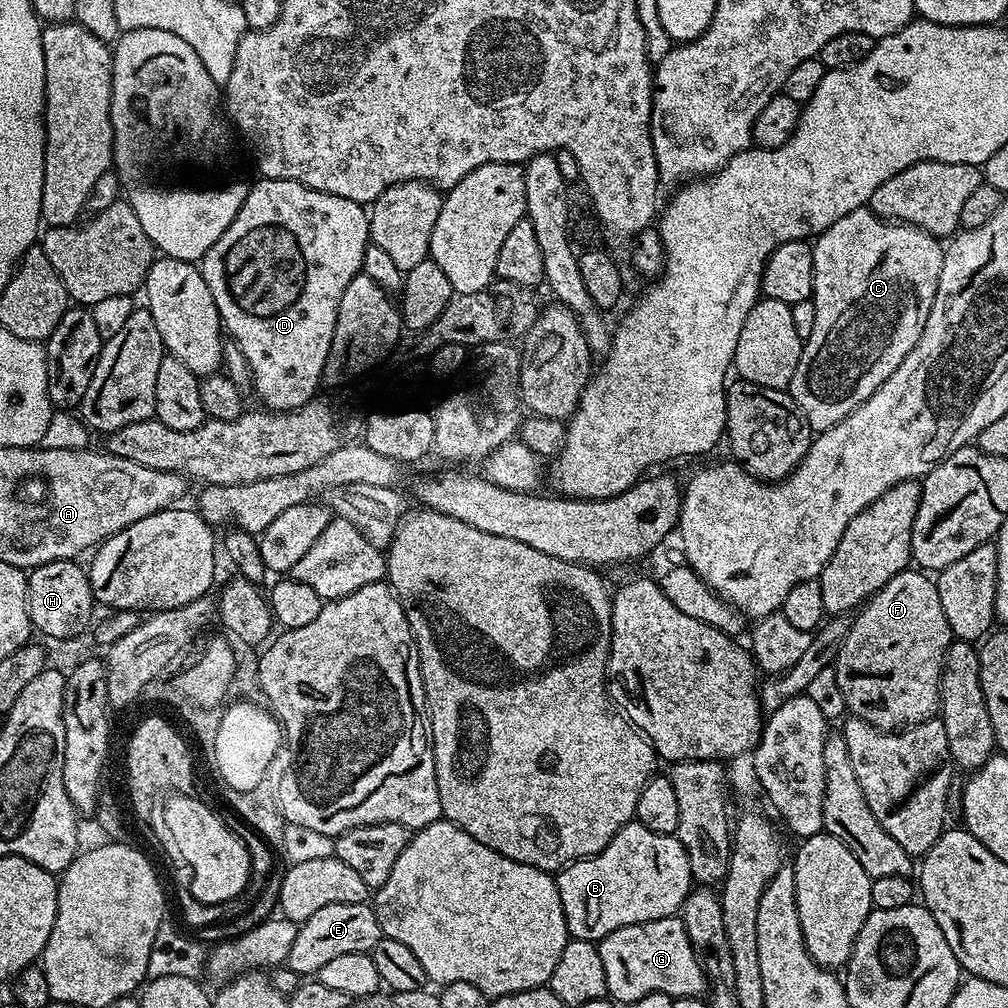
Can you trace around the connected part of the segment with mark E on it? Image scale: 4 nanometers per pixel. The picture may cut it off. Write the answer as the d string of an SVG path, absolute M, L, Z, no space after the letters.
M371 903L335 904L317 910L299 925L297 938L290 947L286 966L301 978L319 974L326 962L331 962L341 954L371 953L372 948L382 938L376 909Z

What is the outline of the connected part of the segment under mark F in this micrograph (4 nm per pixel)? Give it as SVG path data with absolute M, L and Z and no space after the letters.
M912 571L894 574L894 578L890 578L890 582L879 588L855 613L856 620L854 616L849 623L834 665L836 688L849 708L847 711L881 730L903 730L931 720L939 713L940 675L944 673L944 659L954 639L950 622L946 622L946 613L942 610L942 601L938 599L935 579L923 571Z

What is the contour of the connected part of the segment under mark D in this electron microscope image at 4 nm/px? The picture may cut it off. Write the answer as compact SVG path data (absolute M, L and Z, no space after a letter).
M263 178L257 179L257 184L253 183L248 189L246 198L242 202L242 210L238 210L238 214L234 218L234 222L230 222L230 226L226 230L226 234L222 234L222 238L218 238L218 242L214 242L214 246L210 246L210 250L204 256L204 259L199 261L198 267L200 272L206 278L206 286L210 286L210 294L214 294L214 306L218 306L218 314L220 315L220 323L223 331L227 333L229 337L240 347L242 354L246 358L248 368L252 371L251 383L256 384L256 392L265 400L269 409L277 412L291 412L295 409L301 408L306 401L313 399L321 391L320 380L325 379L324 367L328 364L328 355L332 349L332 339L334 338L334 326L338 322L338 302L342 302L342 294L346 290L346 286L350 286L350 282L356 276L361 275L362 272L362 258L364 257L364 251L368 249L370 243L370 237L368 234L368 217L369 213L366 211L365 205L354 202L350 198L338 198L338 194L326 194L325 192L319 192L313 188L307 188L302 186L298 182L290 182L289 180L266 180Z

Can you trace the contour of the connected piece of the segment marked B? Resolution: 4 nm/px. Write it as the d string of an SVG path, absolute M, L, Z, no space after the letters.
M635 822L622 826L622 830L614 834L614 838L601 852L567 864L555 873L555 878L558 898L562 898L562 910L566 914L569 937L593 942L599 942L603 936L622 926L634 926L638 922L677 915L694 887L690 862L682 842L675 835L654 834L654 830L646 830L646 826Z

